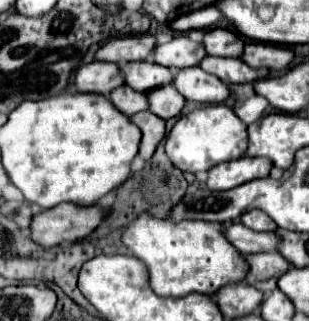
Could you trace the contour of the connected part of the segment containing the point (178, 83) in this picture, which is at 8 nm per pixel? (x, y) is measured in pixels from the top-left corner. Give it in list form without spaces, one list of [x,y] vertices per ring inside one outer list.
[[[189,67],[175,73],[173,85],[177,91],[195,103],[223,103],[229,99],[229,87],[215,75],[205,73],[201,67]]]

